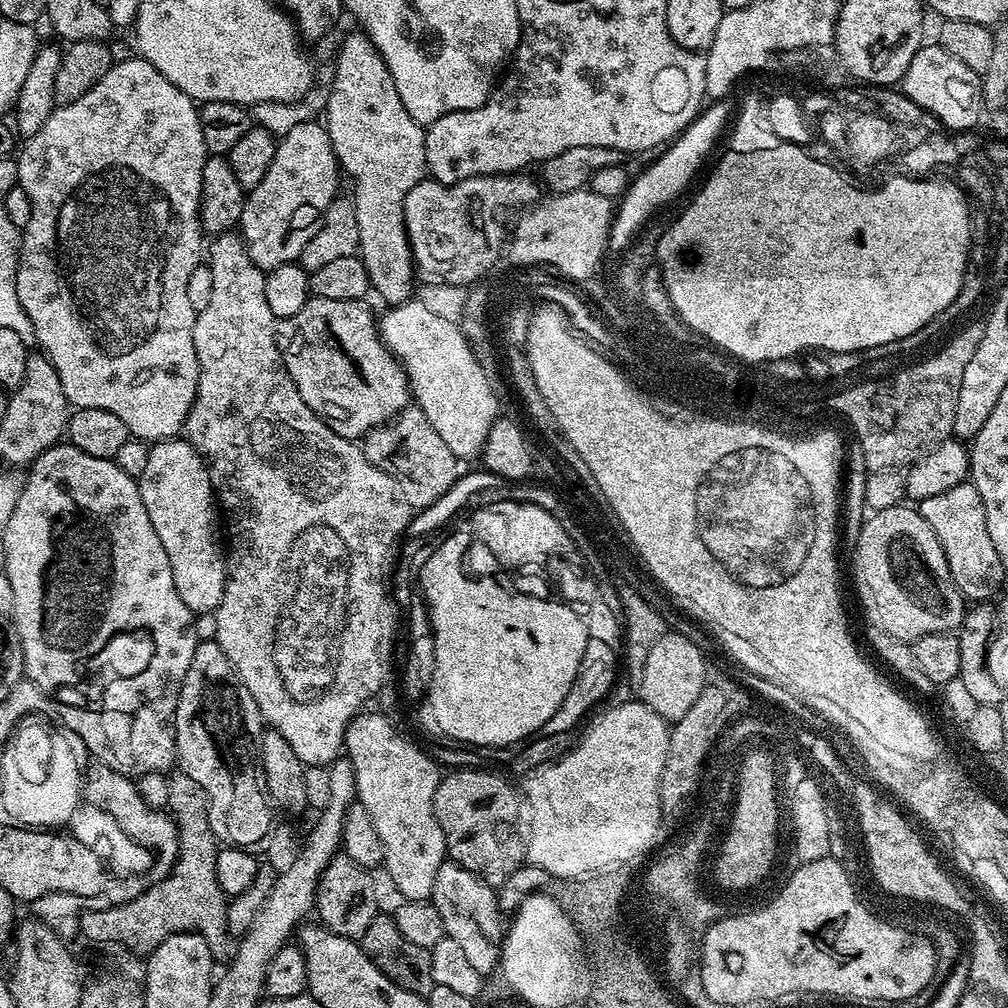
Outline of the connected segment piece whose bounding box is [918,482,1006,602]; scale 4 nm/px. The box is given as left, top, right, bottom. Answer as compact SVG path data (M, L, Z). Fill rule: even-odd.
M965 482L942 494L934 494L934 498L919 501L918 510L922 518L930 522L930 530L934 530L946 554L946 562L950 566L956 589L961 592L965 601L991 601L991 596L995 597L1001 591L1000 583L1006 576L1006 570L1002 566L1002 558L998 558L998 550L994 550L993 540L990 539L990 530L986 526L986 506L982 506L982 494L978 494L971 482Z

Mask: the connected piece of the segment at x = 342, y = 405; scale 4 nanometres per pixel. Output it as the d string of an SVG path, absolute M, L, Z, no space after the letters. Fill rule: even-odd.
M309 295L306 306L302 306L298 314L277 323L276 345L294 386L298 386L298 394L302 394L302 402L342 438L359 441L409 407L412 389L408 386L408 376L381 340L377 313L372 313L371 306L364 300L341 302Z

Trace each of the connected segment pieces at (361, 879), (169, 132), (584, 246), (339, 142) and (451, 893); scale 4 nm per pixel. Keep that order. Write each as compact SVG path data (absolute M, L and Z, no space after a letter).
M338 854L326 866L326 870L320 875L314 912L319 923L329 928L334 934L356 940L362 934L366 934L366 926L374 922L374 918L381 911L380 896L376 893L376 884L372 881L373 873L369 869L358 866L356 862L350 862L350 858Z
M143 58L121 60L113 63L110 71L78 102L61 104L46 118L46 126L23 141L15 157L18 166L19 187L30 198L32 213L30 222L22 230L20 258L16 261L16 289L18 302L26 310L26 318L32 323L39 351L47 356L62 382L69 405L73 409L93 408L110 410L126 422L129 437L147 442L171 440L184 430L190 406L196 397L196 382L200 368L193 346L193 326L196 313L186 295L190 274L202 262L204 231L200 224L200 202L204 195L204 165L209 155L202 138L202 126L197 101L192 100L170 78L162 78L150 62Z
M587 188L571 191L570 194L543 199L521 211L517 216L519 218L514 226L513 234L511 231L508 244L508 247L510 246L510 258L516 263L514 265L520 268L527 266L553 268L552 266L556 266L557 270L566 277L575 280L575 282L581 282L589 280L595 273L597 266L603 263L607 253L610 228L615 216L615 207L613 199L600 196L591 188Z
M355 30L356 32L352 32L348 37L345 38L344 41L340 44L340 57L336 60L336 77L332 80L332 89L328 92L328 105L324 108L324 117L322 117L323 123L326 125L328 130L328 137L330 138L330 142L332 143L332 149L334 150L334 154L336 155L337 160L340 162L341 169L345 173L348 172L352 175L352 180L356 183L356 196L354 195L354 203L356 205L356 221L358 222L358 238L360 239L360 250L359 257L362 263L366 266L366 274L370 278L370 282L372 283L371 291L373 293L377 292L378 295L381 296L382 299L385 300L385 305L395 306L397 304L404 303L405 300L409 299L413 295L412 292L412 280L414 284L414 265L412 263L412 247L410 246L410 242L408 241L408 235L406 234L406 226L404 225L404 203L406 202L406 194L410 194L410 190L414 190L414 186L419 182L419 180L425 179L426 169L428 167L428 163L426 162L426 146L424 145L424 134L425 129L422 127L420 123L414 118L410 118L410 114L406 110L406 106L402 106L402 98L398 98L398 90L394 86L394 78L390 78L390 70L386 66L386 62L380 56L380 52L374 46L374 42L368 37L368 35L363 30Z
M445 862L438 866L430 903L438 910L444 935L454 938L462 954L466 954L466 962L470 962L470 966L474 966L474 970L478 970L482 978L488 978L501 963L500 943L506 932L505 925L500 925L502 913L497 889L475 876L470 870Z

